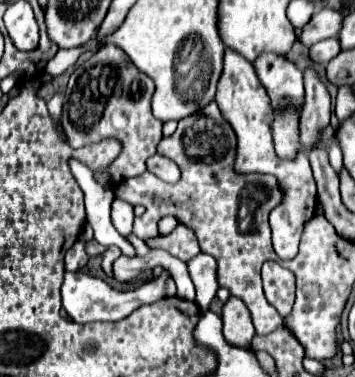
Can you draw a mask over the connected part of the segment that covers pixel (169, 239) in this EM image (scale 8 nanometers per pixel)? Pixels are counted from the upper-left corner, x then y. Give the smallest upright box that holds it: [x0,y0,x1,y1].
[148,223,200,261]

